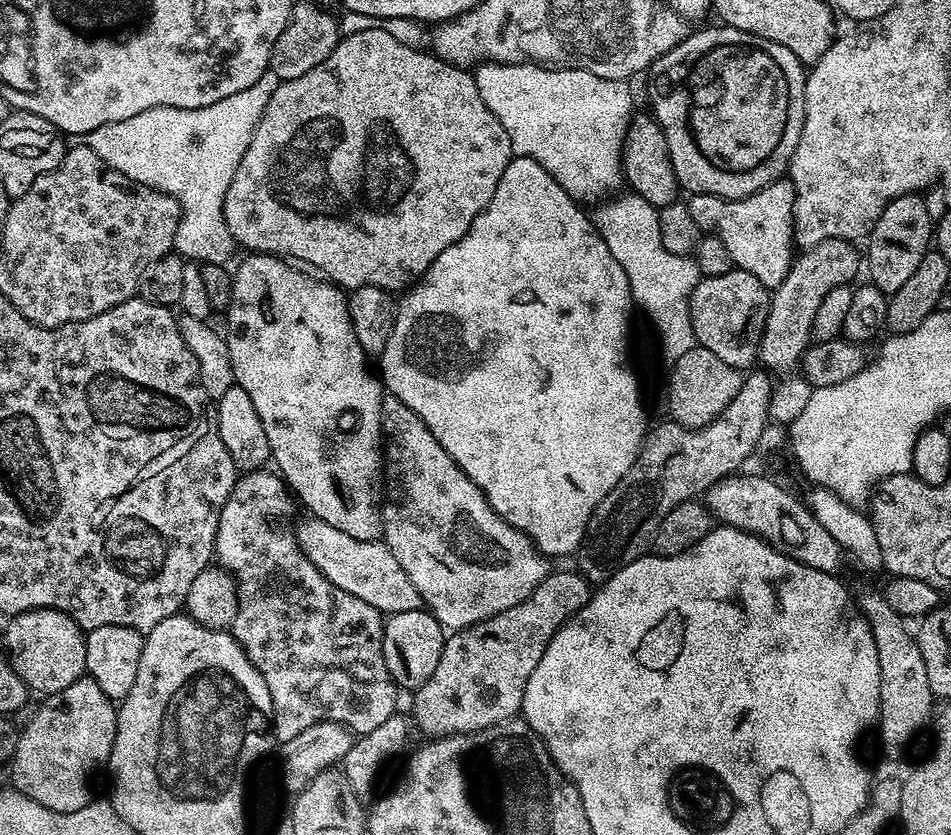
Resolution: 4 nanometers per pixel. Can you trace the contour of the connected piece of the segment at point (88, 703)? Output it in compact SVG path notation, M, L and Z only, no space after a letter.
M87 674L81 676L78 682L66 686L66 690L47 697L43 703L44 705L41 703L36 709L34 722L30 722L30 726L26 726L18 738L16 753L10 761L11 787L17 792L26 794L26 798L34 798L34 802L55 812L82 810L82 806L90 803L88 783L91 782L92 775L99 768L103 769L107 765L112 753L116 733L117 705L108 700L106 694L102 694L98 682L94 682Z

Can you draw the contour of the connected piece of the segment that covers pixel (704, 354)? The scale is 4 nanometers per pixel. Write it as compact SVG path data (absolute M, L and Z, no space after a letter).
M699 346L686 350L682 358L671 361L672 373L668 376L668 412L675 423L683 428L701 428L730 406L734 394L744 385L741 369L726 366L718 354L710 354Z

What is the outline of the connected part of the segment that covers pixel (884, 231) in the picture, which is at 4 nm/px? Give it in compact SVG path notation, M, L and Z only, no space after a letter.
M913 194L894 198L882 210L878 222L866 237L868 256L866 252L866 272L870 275L871 283L881 288L886 294L898 290L903 286L910 274L918 270L924 256L929 255L930 245L934 240L934 222L926 212L926 202L923 195Z

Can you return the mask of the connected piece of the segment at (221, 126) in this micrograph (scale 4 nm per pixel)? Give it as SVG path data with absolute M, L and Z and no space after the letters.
M269 70L262 74L262 78L258 78L258 82L254 82L254 86L246 86L246 90L230 94L230 98L222 98L222 102L201 108L162 106L142 110L142 114L134 114L134 118L122 118L122 122L106 122L106 126L98 126L98 130L87 132L82 140L87 148L98 154L98 158L102 158L102 162L106 162L106 166L118 170L118 174L142 186L157 188L179 202L180 221L172 246L185 261L199 262L201 265L227 265L228 259L238 252L238 245L230 234L230 226L226 224L224 217L226 190L230 190L238 162L242 162L242 154L246 154L246 146L250 146L250 138L254 138L254 130L279 85L278 74Z

